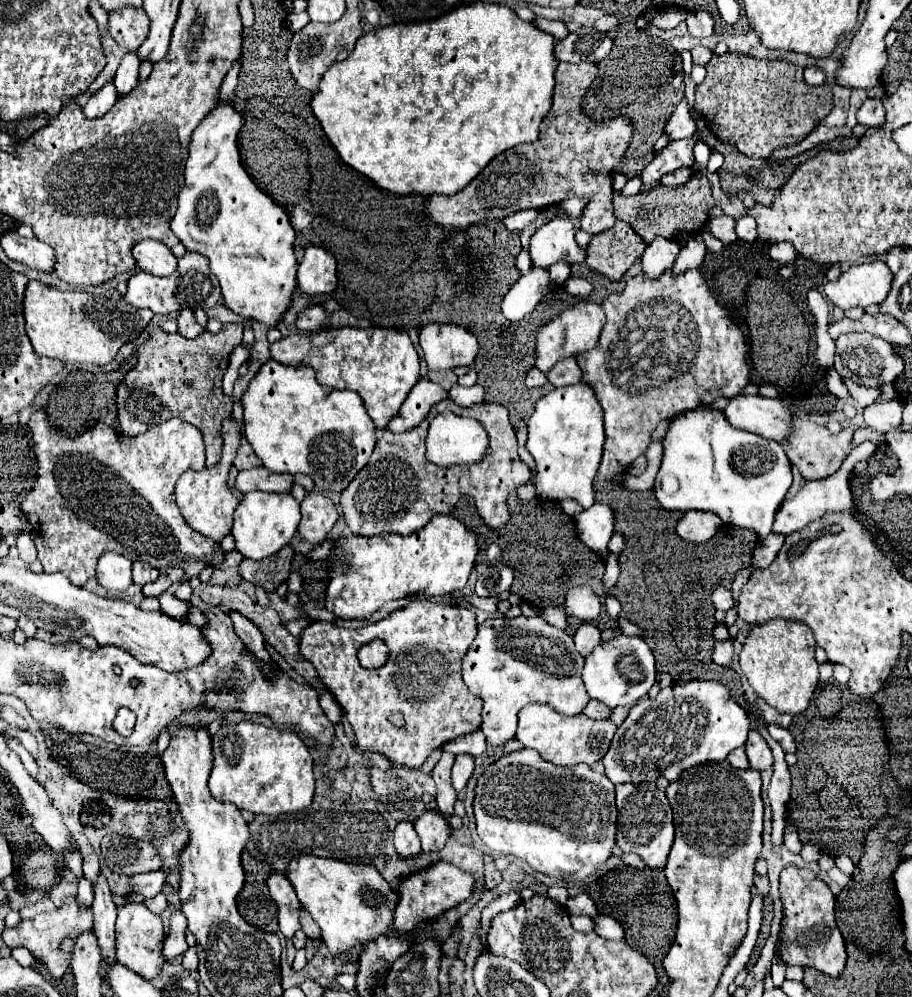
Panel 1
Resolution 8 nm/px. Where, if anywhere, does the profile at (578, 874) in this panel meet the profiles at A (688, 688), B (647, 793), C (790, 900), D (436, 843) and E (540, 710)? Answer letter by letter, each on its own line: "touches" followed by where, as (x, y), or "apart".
A: touches (609, 778)
B: touches (616, 817)
C: apart
D: apart
E: touches (552, 762)

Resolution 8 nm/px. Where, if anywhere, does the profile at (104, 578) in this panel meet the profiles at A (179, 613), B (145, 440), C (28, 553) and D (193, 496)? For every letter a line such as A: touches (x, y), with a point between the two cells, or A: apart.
A: apart
B: touches (115, 552)
C: apart
D: apart

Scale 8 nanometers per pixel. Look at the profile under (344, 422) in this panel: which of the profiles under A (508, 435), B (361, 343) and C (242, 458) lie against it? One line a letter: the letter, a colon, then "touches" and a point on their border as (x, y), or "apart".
A: touches (365, 465)
B: touches (331, 387)
C: touches (253, 449)

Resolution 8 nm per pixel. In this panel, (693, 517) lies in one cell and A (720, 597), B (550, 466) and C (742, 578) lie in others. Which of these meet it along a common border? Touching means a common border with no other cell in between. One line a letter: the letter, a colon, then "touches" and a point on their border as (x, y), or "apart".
A: apart
B: apart
C: apart

